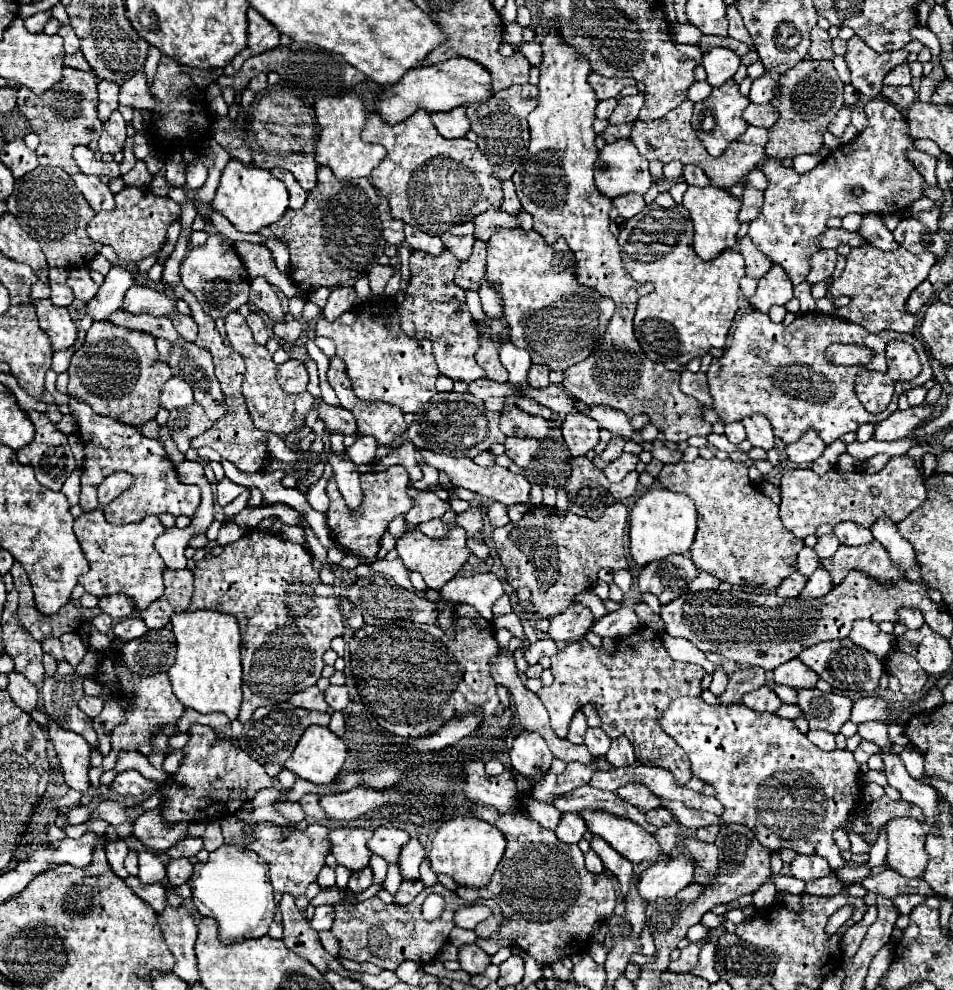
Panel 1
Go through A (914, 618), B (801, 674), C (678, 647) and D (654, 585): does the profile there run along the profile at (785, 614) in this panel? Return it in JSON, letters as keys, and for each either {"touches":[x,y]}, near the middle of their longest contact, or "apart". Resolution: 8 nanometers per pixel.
{"A":{"touches":[912,607]},"B":{"touches":[784,662]},"C":{"touches":[686,639]},"D":{"touches":[675,599]}}

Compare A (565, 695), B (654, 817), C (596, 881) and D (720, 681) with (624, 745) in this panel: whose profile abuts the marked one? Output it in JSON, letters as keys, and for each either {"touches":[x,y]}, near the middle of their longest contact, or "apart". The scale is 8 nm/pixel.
{"A":{"touches":[630,743]},"B":"apart","C":"apart","D":"apart"}

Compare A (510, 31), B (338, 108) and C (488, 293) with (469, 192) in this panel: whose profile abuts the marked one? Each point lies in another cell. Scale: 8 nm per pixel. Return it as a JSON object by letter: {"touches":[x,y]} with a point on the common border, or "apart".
{"A":"apart","B":{"touches":[372,143]},"C":"apart"}

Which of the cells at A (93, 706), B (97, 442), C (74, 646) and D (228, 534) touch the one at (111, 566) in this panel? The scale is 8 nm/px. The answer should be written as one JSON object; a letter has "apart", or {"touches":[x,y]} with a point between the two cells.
{"A":"apart","B":{"touches":[102,481]},"C":"apart","D":"apart"}

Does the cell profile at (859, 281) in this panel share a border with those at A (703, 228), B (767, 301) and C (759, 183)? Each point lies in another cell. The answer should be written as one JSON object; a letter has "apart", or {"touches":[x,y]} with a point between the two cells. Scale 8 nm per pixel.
{"A":"apart","B":"apart","C":"apart"}

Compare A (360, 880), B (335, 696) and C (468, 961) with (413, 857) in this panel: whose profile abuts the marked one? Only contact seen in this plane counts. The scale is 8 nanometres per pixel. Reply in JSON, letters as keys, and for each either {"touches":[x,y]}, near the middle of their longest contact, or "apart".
{"A":"apart","B":"apart","C":"apart"}

